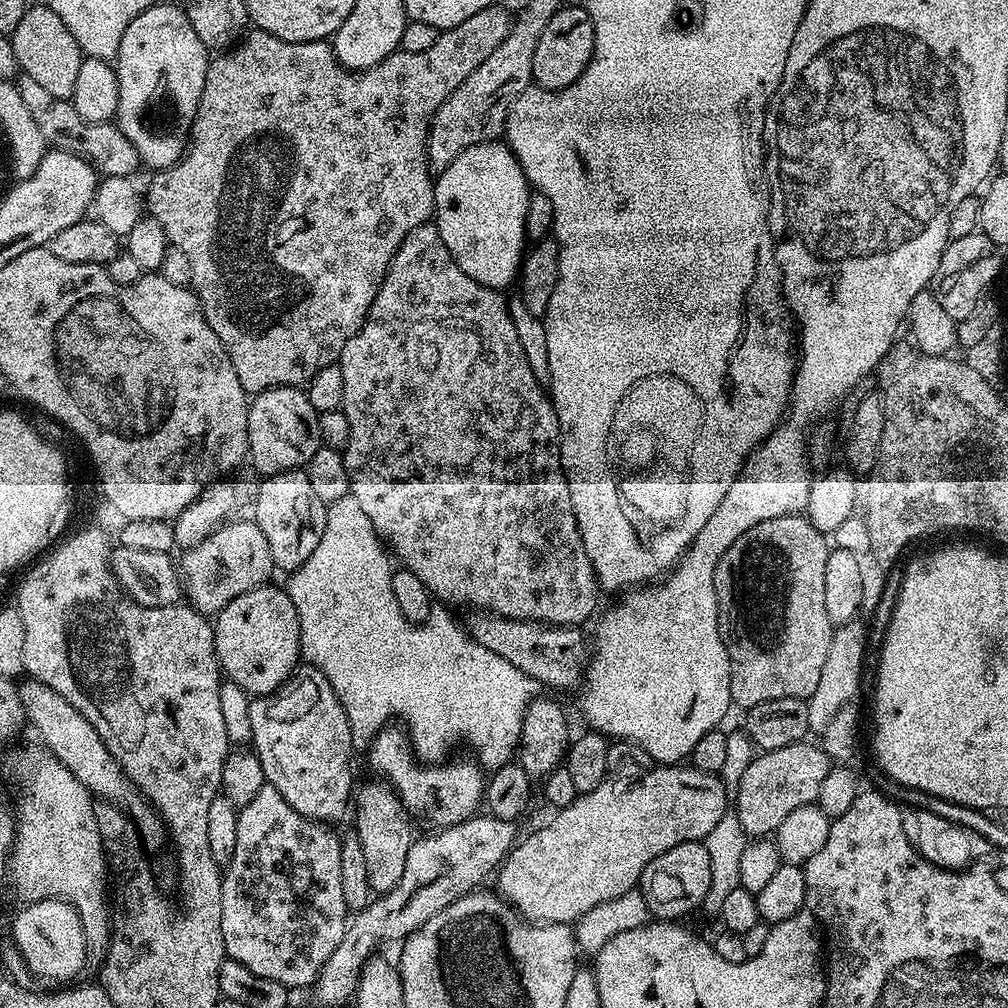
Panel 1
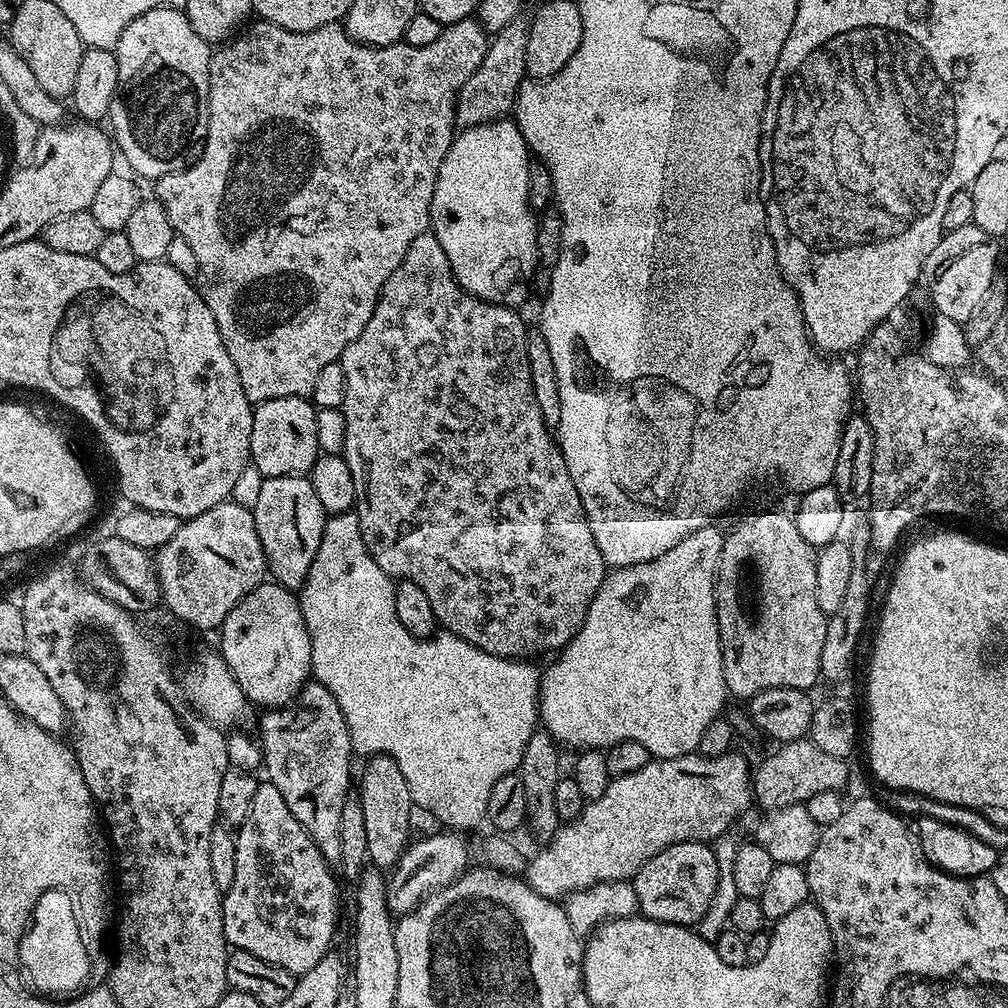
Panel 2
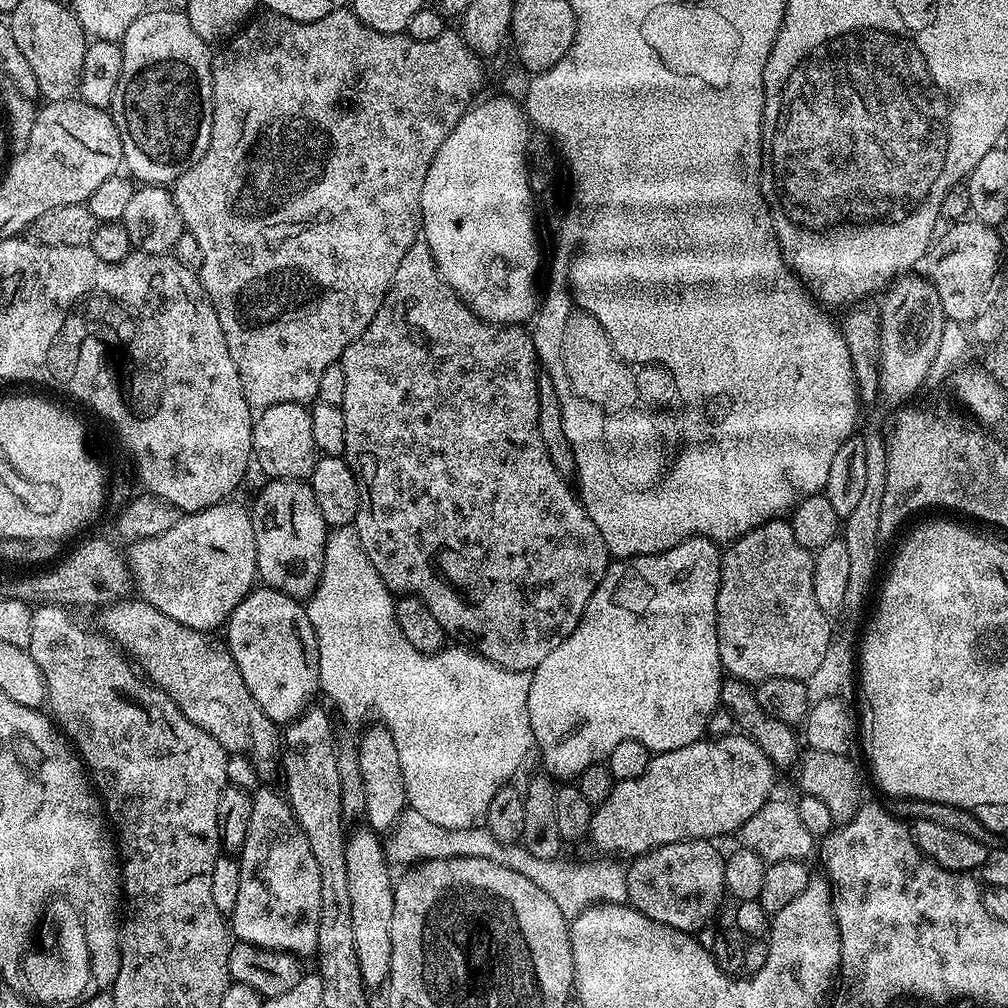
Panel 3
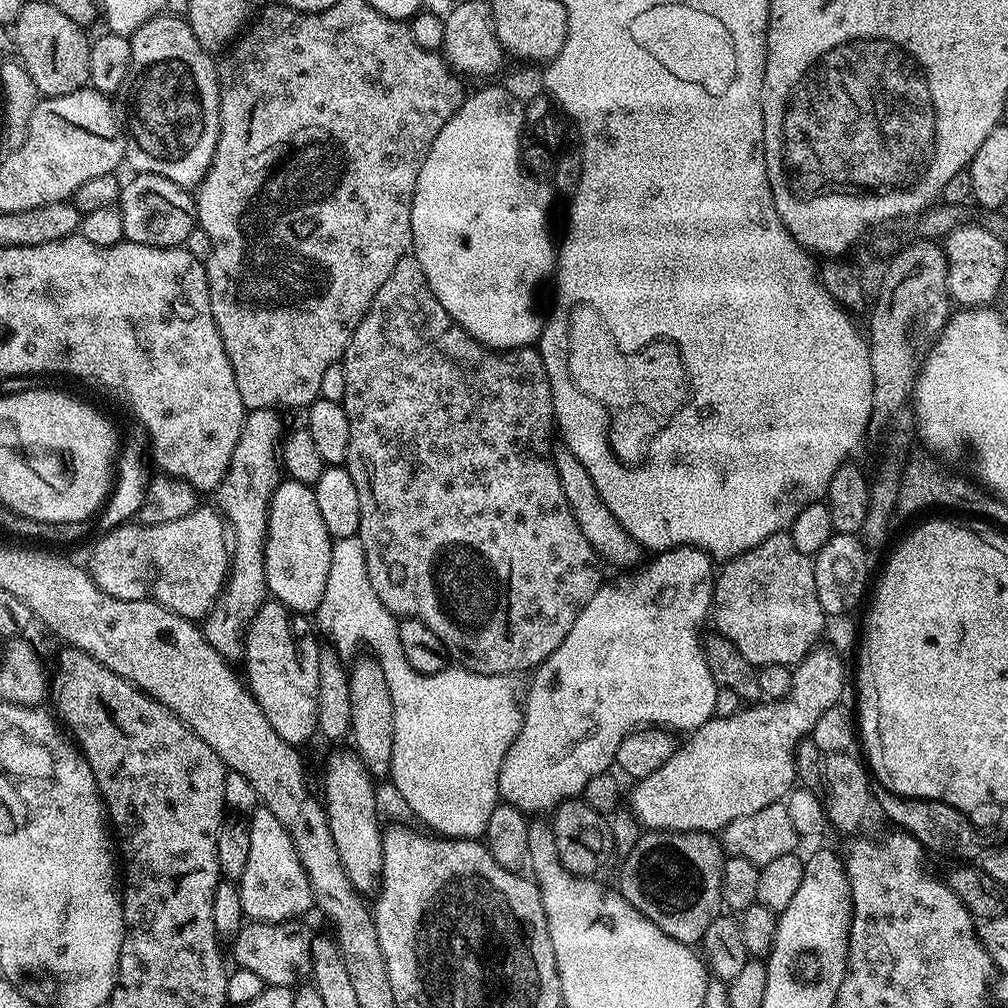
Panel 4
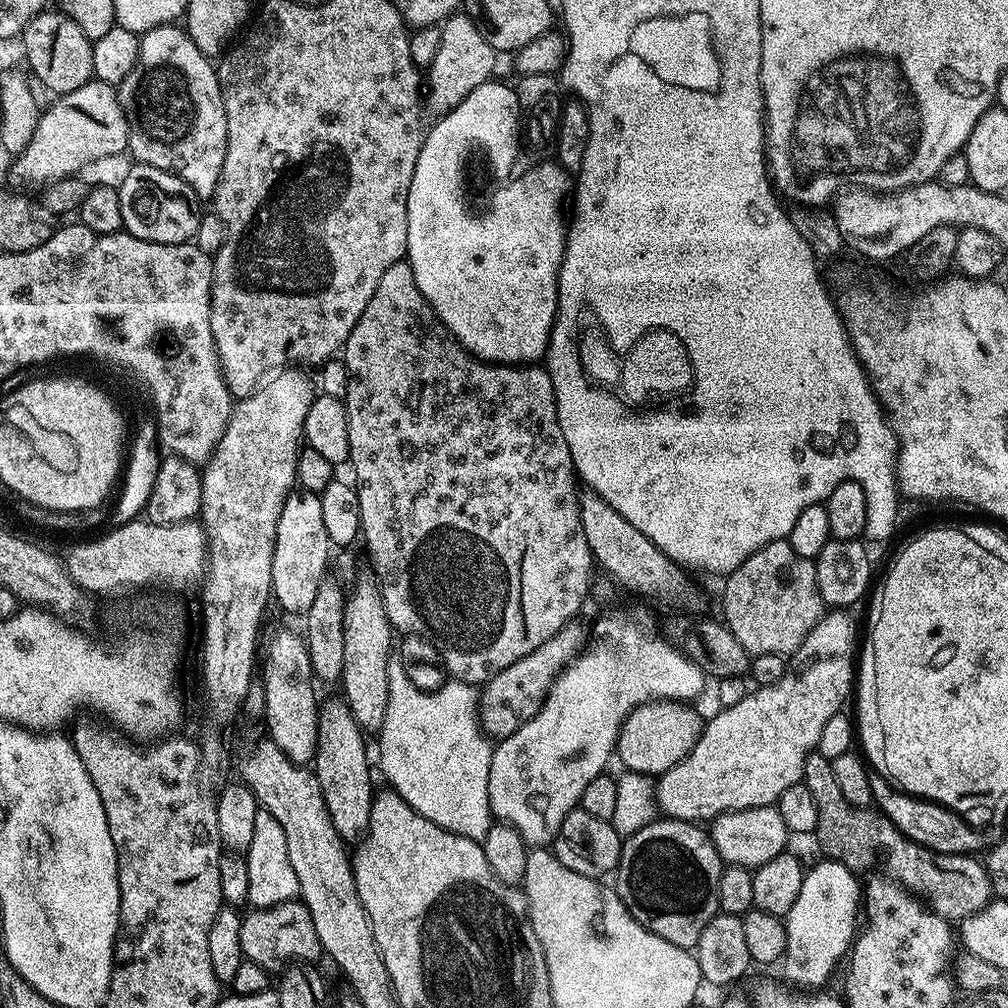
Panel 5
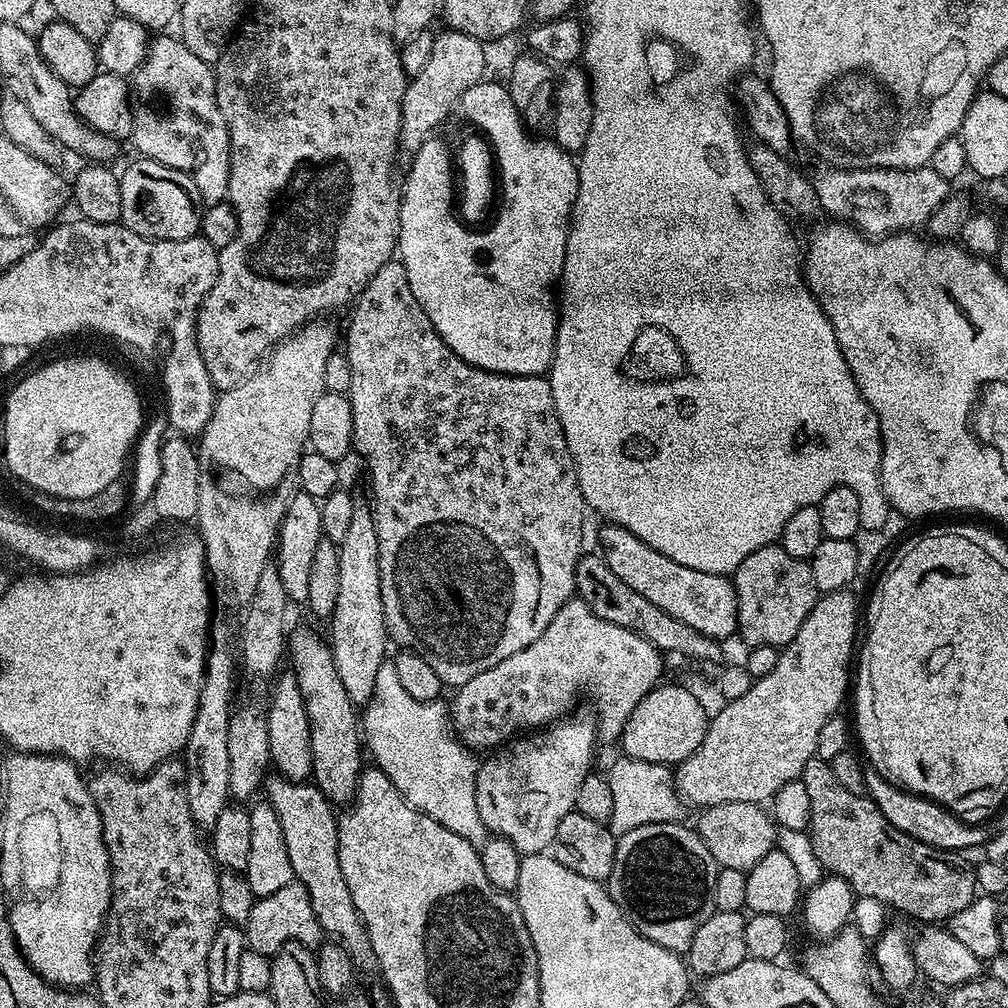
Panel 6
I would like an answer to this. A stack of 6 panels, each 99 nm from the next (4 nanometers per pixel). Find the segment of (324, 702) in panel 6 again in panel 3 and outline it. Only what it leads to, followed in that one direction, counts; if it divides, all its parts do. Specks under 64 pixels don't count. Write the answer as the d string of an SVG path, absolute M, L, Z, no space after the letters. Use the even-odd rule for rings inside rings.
M361 826L356 833L349 835L346 839L346 878L350 881L350 922L354 925L354 950L358 954L358 966L360 973L364 979L365 985L372 986L372 984L383 985L388 978L388 972L391 970L390 966L390 918L394 918L394 876L391 876L390 865L388 858L384 854L384 846L381 837L373 832L367 826Z

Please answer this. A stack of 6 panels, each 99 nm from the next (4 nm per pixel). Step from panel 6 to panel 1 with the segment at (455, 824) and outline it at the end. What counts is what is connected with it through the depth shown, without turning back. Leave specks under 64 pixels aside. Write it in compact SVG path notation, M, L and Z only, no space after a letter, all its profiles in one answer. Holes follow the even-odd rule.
M352 495L346 498L338 498L338 502L327 505L326 511L328 517L326 518L326 530L322 530L322 542L318 542L318 547L314 549L314 554L310 554L310 558L306 558L306 562L302 562L302 566L287 577L286 591L289 598L294 602L294 610L298 610L301 657L311 667L318 668L320 673L330 682L334 694L338 694L338 702L342 702L342 710L346 710L346 718L350 722L353 749L367 749L371 745L372 740L379 734L381 728L391 721L388 720L391 716L401 716L405 720L403 723L406 725L407 731L410 733L410 743L414 749L417 761L443 761L449 755L447 752L459 740L469 740L472 743L473 750L476 751L474 753L475 759L485 769L495 770L509 763L518 752L520 731L524 725L526 710L532 705L533 699L537 695L538 685L536 681L520 670L518 666L511 664L506 658L494 654L494 650L486 650L486 646L482 646L472 639L461 625L460 628L456 625L456 620L448 613L451 611L447 607L433 607L430 618L425 624L406 622L406 618L402 618L402 610L398 610L398 601L394 599L394 586L390 586L390 578L394 571L393 561L390 559L389 553L386 551L380 537L376 535L370 518L362 510L358 498L354 498Z

